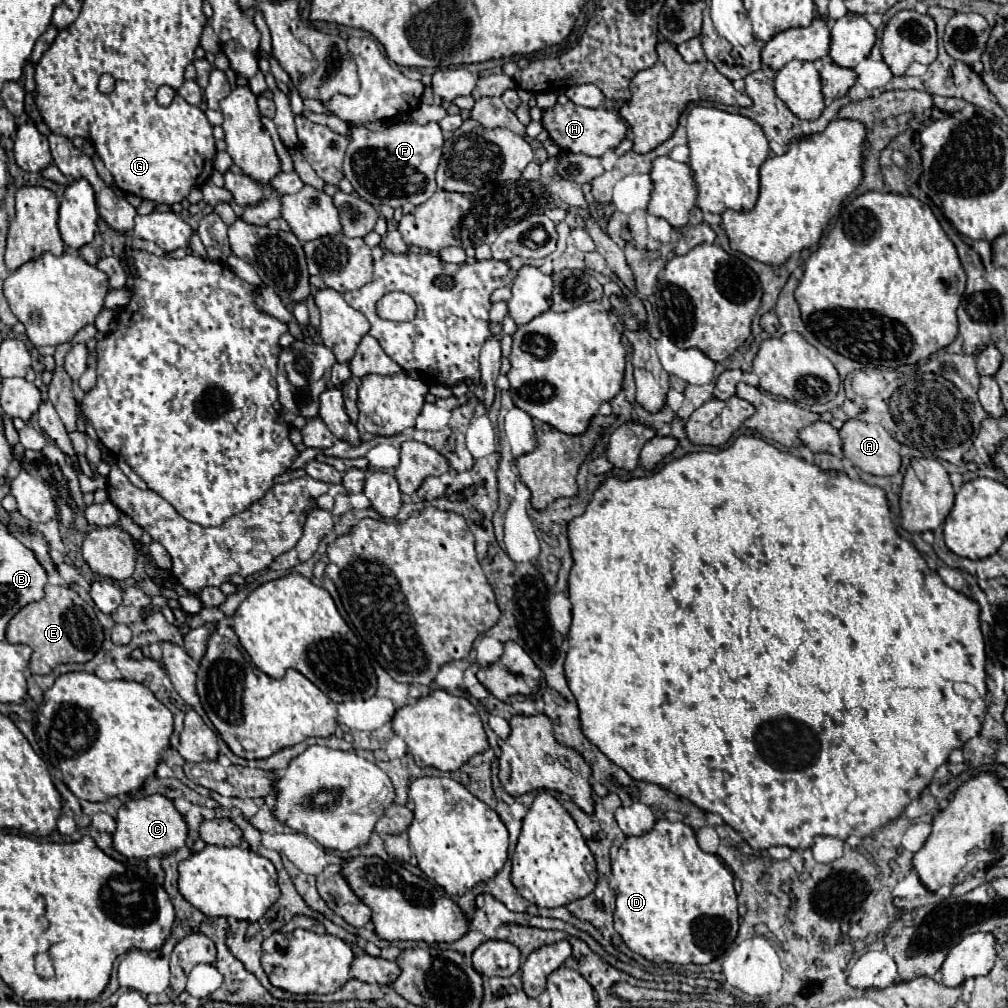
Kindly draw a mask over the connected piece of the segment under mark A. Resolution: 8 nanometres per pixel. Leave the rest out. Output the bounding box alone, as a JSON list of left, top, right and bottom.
[840,419,900,475]

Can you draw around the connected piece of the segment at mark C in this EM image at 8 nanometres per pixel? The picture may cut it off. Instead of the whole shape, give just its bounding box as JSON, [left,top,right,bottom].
[114,793,188,859]

